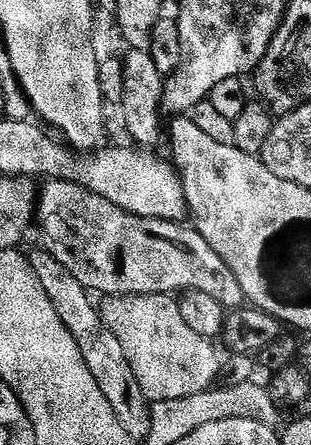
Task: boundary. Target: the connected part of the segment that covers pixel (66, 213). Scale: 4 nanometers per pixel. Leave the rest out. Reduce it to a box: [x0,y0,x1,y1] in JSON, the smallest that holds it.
[34,179,245,309]

